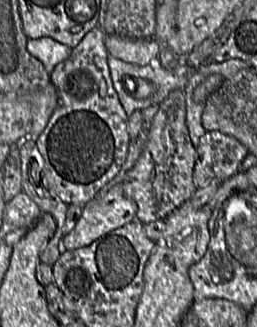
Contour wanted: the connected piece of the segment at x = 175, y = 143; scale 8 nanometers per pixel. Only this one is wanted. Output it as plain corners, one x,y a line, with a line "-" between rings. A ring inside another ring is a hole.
181,89
172,91
160,103
149,129
142,152
122,181
125,195
137,206
135,221
143,224
165,220
183,204
191,201
196,186
193,171
196,146
186,124
186,97

